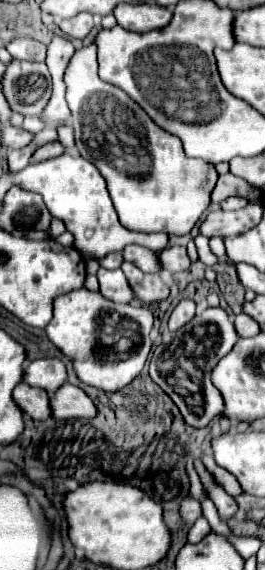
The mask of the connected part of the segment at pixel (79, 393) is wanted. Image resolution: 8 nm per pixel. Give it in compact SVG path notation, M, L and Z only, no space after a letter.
M64 384L52 396L52 416L54 418L94 418L98 408L94 400L74 384Z

